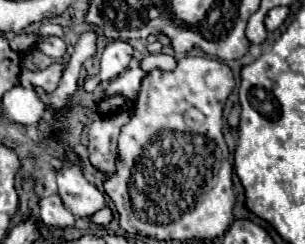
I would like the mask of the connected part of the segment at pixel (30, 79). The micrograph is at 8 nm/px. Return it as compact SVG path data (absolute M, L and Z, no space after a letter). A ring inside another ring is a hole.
M57 61L57 63L51 63L49 67L45 67L41 71L23 69L19 79L21 79L23 87L41 87L43 91L51 93L59 85L59 79L61 79L61 73L65 71L65 67L67 67L65 61Z

